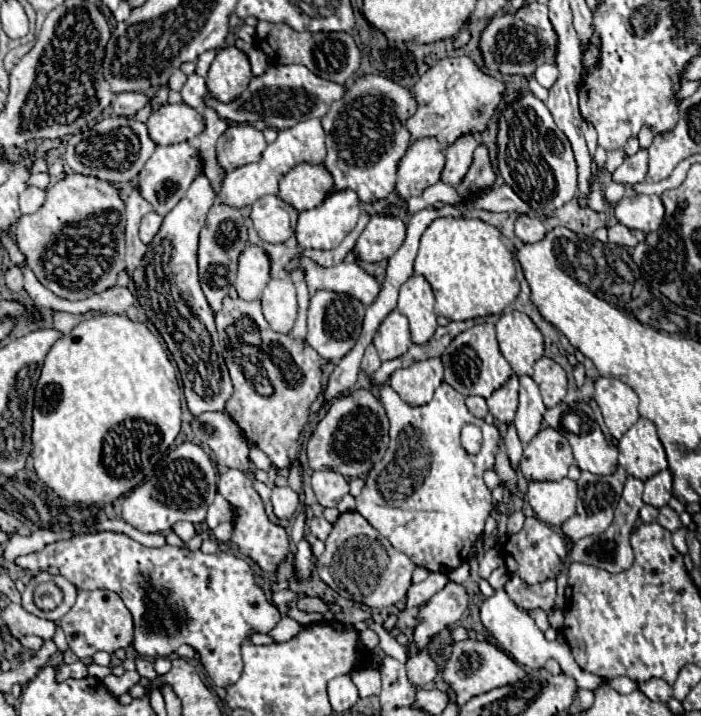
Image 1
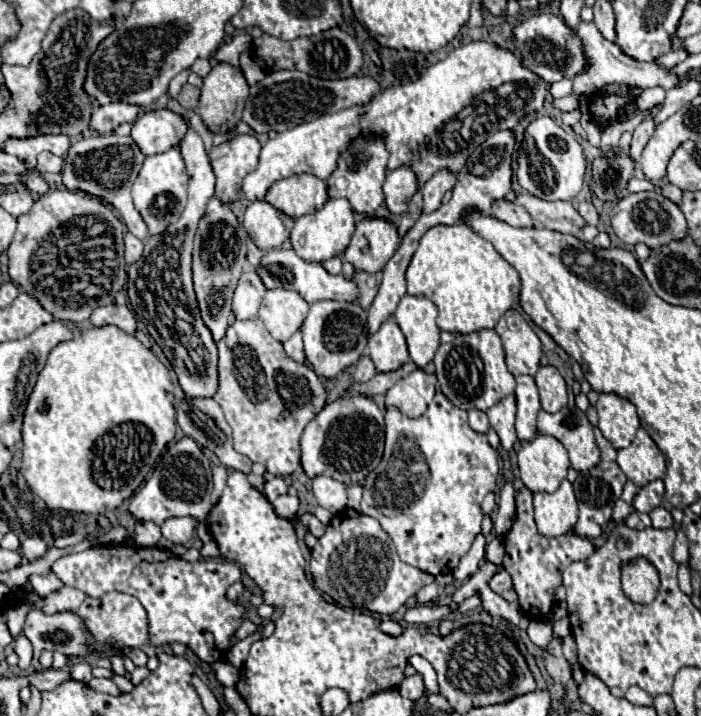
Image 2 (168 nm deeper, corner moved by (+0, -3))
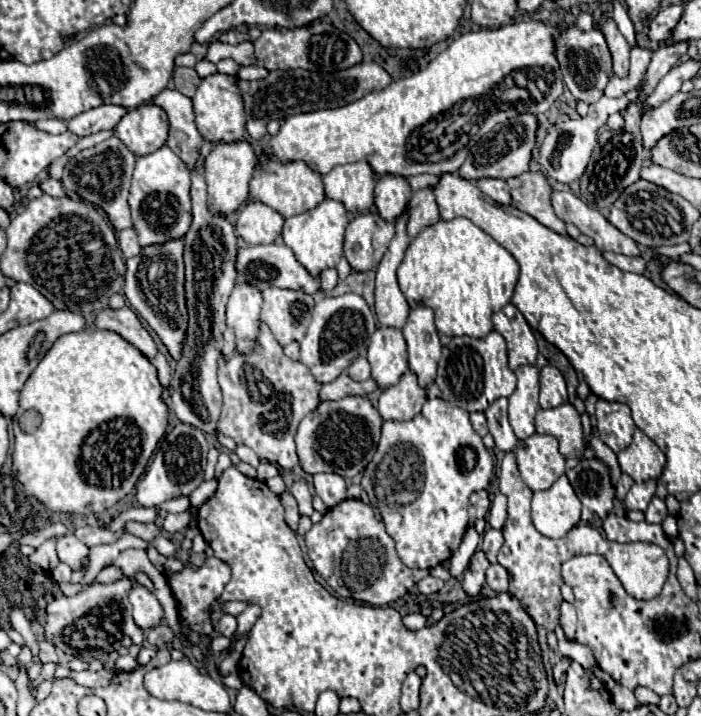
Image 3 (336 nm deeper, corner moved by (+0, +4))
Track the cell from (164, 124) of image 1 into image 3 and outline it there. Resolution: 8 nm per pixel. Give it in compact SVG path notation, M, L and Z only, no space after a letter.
M140 105L128 111L114 127L118 137L136 157L154 153L168 137L168 117L158 105Z

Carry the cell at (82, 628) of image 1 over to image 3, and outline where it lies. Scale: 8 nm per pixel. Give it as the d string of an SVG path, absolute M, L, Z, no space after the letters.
M134 585L132 593L130 593L130 601L132 601L132 607L134 607L134 621L144 631L162 623L164 609L150 589Z

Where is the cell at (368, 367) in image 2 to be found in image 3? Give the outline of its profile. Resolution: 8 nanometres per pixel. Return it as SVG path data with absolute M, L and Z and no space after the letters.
M358 357L352 361L352 365L348 367L348 375L354 379L354 381L366 381L370 379L370 365L364 357Z

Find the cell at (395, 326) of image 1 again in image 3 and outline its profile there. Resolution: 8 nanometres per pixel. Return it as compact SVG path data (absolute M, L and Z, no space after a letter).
M376 329L366 355L378 389L388 389L408 371L408 355L400 329Z

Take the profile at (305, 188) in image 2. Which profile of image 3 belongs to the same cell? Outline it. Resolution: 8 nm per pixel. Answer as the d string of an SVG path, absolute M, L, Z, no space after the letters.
M268 159L264 165L258 163L254 167L254 175L250 181L250 199L272 207L284 219L314 209L324 197L326 195L324 195L322 175L312 171L304 161L286 161L284 163L278 159Z

